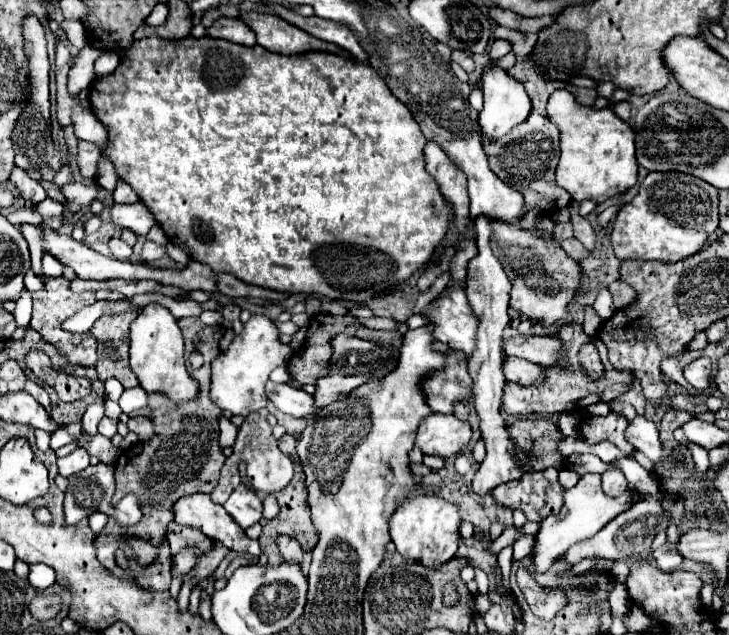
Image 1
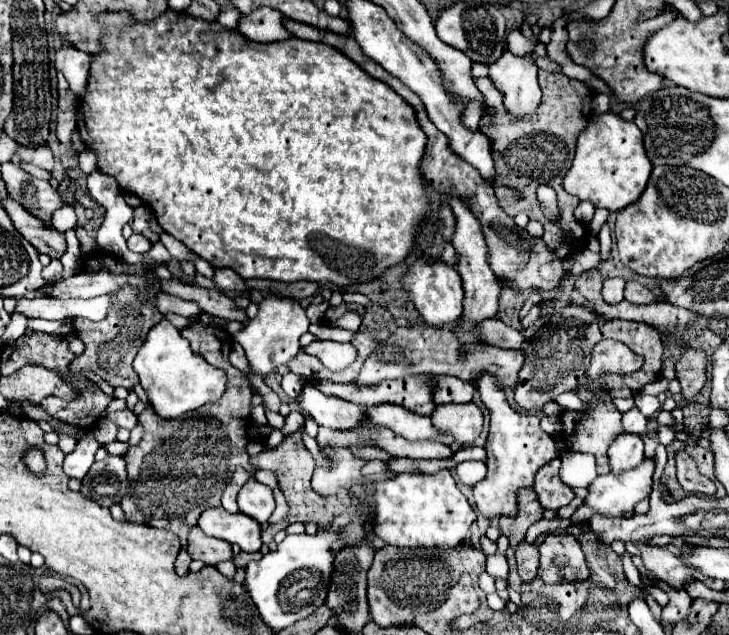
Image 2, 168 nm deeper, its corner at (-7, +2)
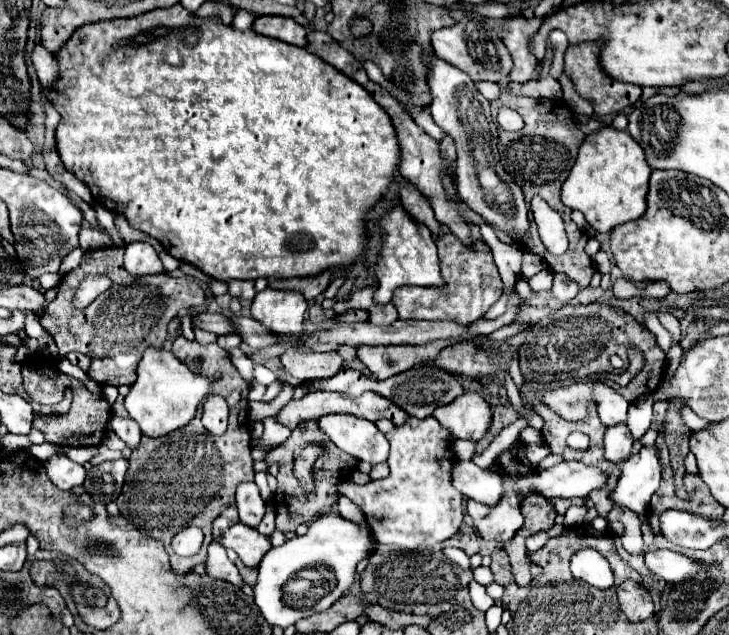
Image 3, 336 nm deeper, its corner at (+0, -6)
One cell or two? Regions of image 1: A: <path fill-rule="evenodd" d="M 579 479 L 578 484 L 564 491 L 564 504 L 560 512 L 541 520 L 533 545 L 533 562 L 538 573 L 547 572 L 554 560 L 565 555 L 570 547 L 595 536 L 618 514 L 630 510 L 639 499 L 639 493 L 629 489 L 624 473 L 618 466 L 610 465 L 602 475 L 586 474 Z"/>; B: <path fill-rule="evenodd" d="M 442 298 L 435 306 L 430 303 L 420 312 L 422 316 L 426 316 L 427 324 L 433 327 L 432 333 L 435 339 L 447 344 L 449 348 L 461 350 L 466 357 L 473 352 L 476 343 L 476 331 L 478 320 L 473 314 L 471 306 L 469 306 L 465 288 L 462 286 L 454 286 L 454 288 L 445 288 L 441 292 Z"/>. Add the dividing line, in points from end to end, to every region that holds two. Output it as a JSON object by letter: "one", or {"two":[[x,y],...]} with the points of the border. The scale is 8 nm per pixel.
{"A":{"two":[[601,475],[600,485],[608,495],[613,496],[628,489]]},"B":"one"}

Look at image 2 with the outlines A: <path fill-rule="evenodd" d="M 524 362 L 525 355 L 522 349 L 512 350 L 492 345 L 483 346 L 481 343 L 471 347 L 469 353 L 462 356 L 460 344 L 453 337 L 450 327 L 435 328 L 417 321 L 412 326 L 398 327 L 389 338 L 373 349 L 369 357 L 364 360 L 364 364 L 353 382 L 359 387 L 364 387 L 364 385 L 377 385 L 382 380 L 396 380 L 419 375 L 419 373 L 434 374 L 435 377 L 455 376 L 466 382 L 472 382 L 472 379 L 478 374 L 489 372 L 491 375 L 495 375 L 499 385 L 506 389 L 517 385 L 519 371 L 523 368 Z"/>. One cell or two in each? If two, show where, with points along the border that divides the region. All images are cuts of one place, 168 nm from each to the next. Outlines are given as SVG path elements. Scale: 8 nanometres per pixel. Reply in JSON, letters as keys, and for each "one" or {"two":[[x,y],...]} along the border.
{"A":"one"}

